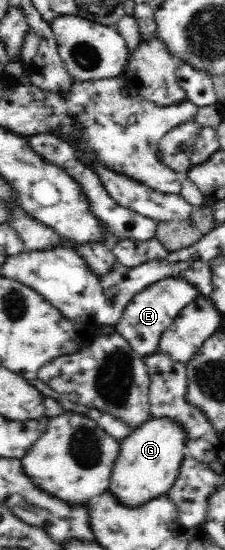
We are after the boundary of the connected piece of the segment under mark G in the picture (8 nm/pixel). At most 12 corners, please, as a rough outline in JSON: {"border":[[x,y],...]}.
{"border":[[150,419],[121,440],[108,492],[130,508],[167,496],[186,431]]}

